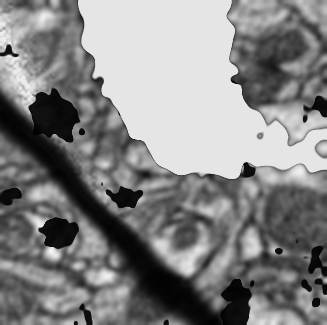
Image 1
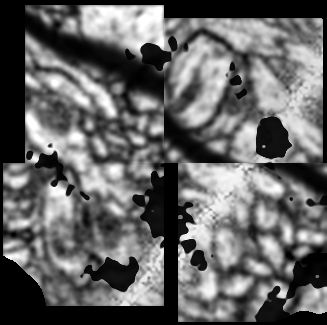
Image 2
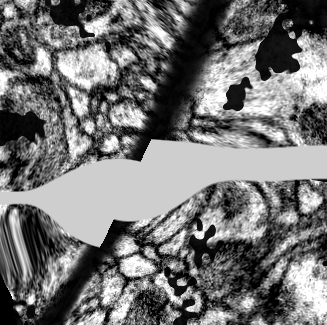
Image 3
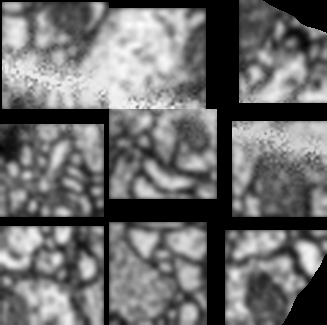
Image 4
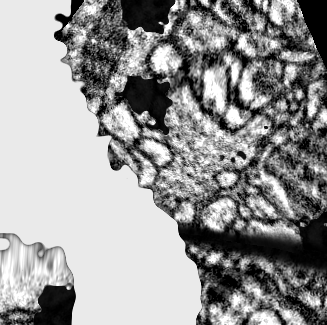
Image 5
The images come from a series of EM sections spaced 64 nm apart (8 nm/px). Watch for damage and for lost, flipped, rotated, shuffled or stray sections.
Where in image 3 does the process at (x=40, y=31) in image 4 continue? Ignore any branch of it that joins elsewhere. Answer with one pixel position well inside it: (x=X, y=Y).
(x=253, y=15)

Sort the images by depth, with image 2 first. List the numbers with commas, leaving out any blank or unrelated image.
2, 1, 3, 5, 4

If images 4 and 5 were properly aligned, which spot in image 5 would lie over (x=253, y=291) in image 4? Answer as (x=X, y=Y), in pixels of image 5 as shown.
(x=105, y=64)

